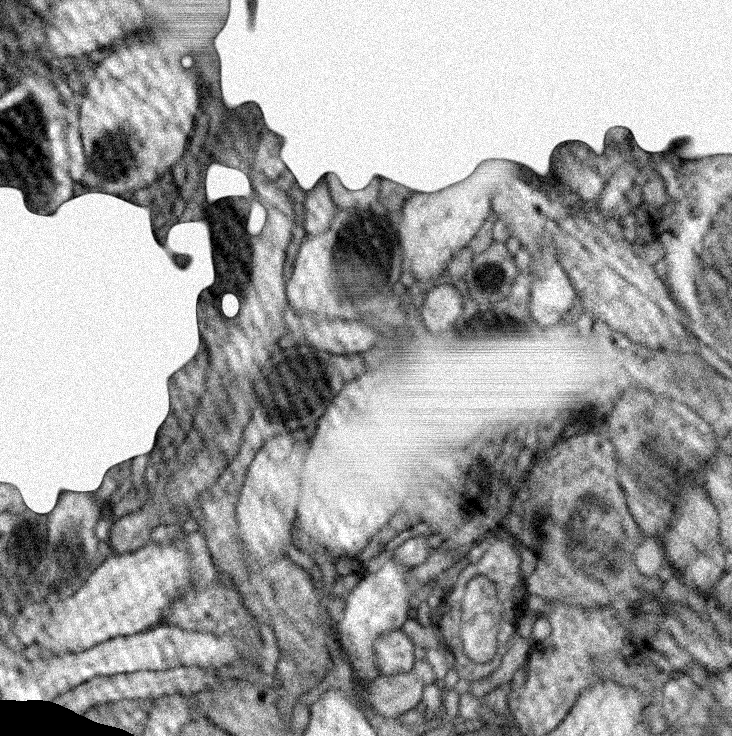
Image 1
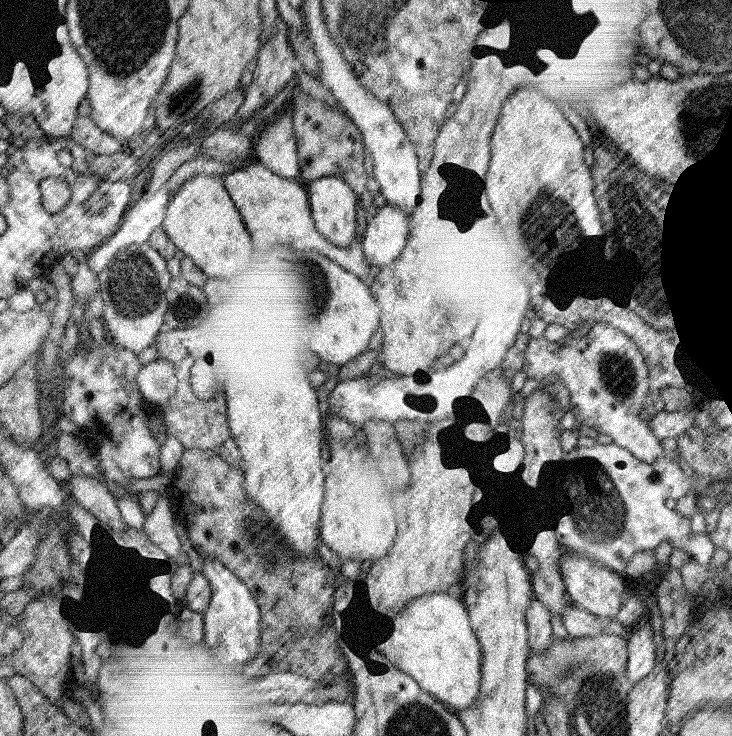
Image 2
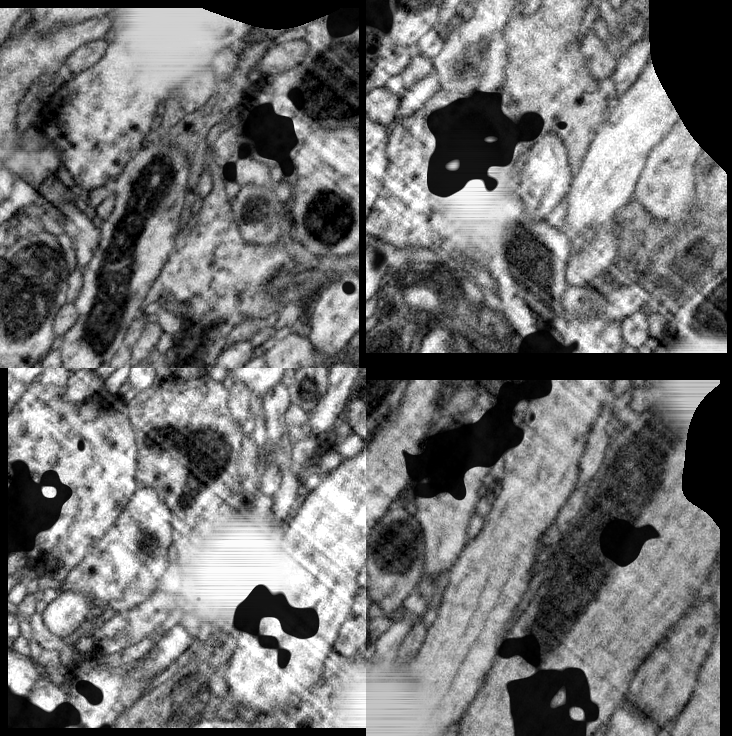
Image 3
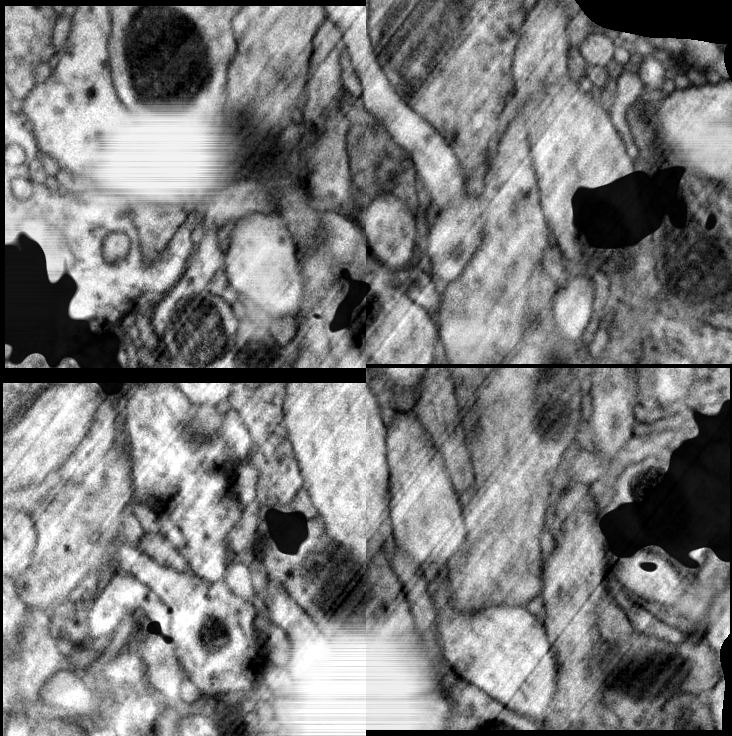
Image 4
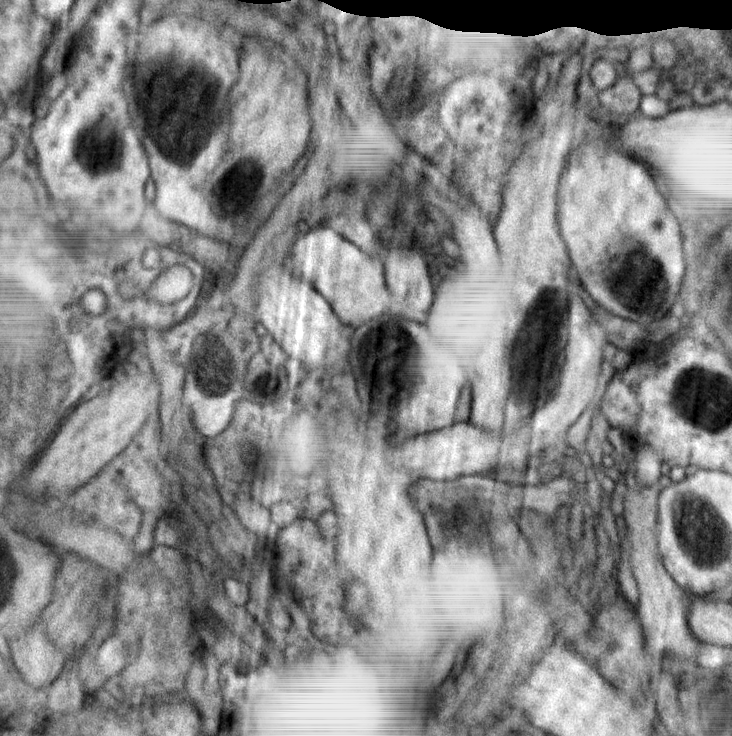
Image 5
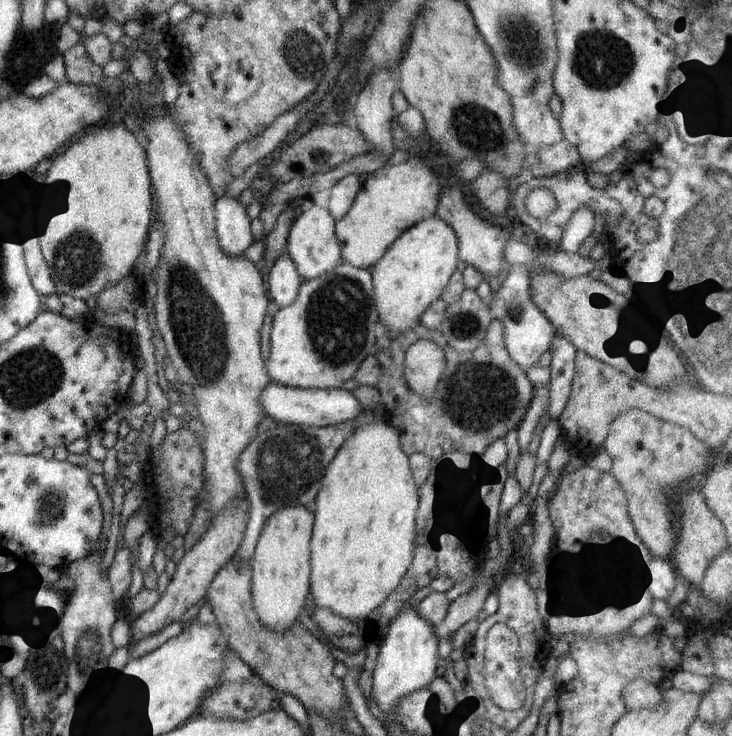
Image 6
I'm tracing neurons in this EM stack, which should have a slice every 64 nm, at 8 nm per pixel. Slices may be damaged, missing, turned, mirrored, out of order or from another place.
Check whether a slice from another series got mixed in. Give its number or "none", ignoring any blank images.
3

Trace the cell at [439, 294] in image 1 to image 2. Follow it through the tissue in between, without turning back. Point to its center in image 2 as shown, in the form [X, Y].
[204, 376]

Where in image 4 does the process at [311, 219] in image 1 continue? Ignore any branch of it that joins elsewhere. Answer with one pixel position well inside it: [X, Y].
[452, 237]

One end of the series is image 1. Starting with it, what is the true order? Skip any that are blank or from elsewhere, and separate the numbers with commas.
1, 6, 5, 2, 4

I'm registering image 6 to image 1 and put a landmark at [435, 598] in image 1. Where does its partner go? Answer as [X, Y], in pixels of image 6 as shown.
[458, 652]

